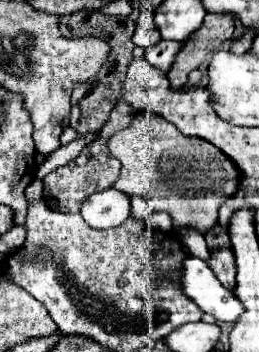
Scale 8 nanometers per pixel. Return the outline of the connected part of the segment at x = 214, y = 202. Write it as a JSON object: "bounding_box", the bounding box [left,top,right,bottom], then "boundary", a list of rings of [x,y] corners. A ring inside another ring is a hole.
{"bounding_box":[107,112,237,234],"boundary":[[[137,112],[127,128],[115,132],[107,140],[107,150],[121,162],[121,172],[113,188],[129,196],[141,196],[153,206],[153,210],[167,212],[173,220],[173,230],[193,226],[205,234],[217,224],[219,204],[223,204],[229,196],[233,196],[233,190],[237,190],[237,170],[221,150],[201,138],[183,136],[173,124],[161,120],[161,116],[153,116],[151,112]]]}

